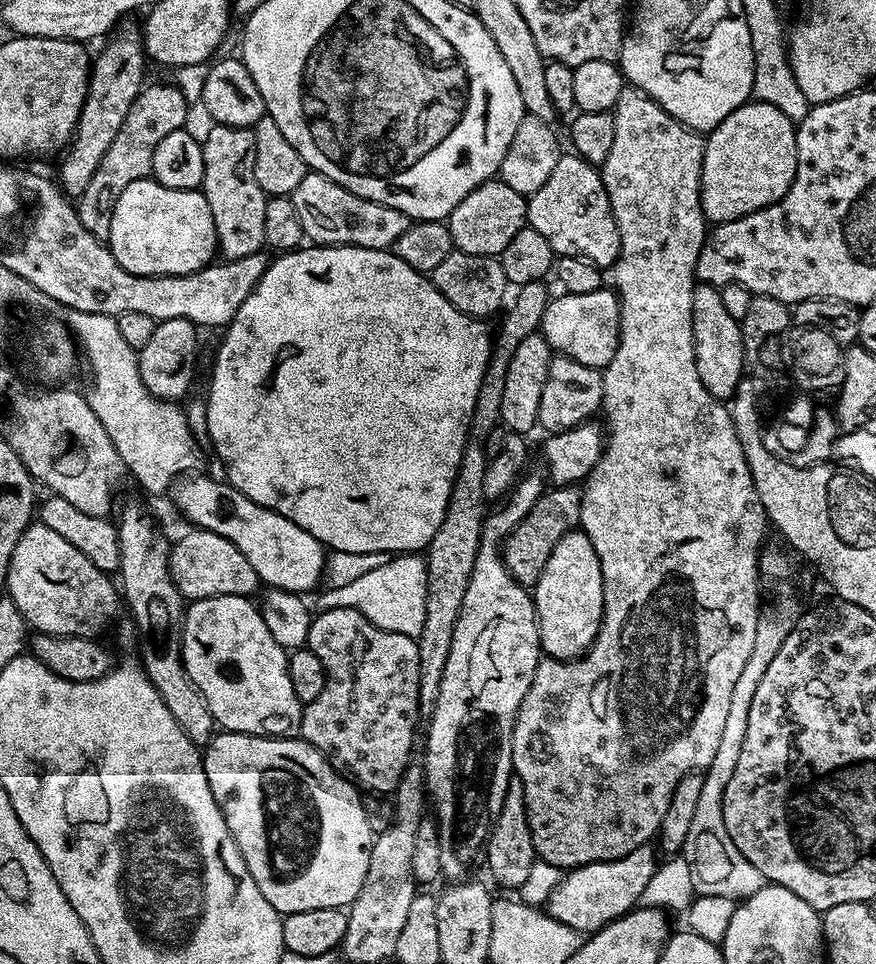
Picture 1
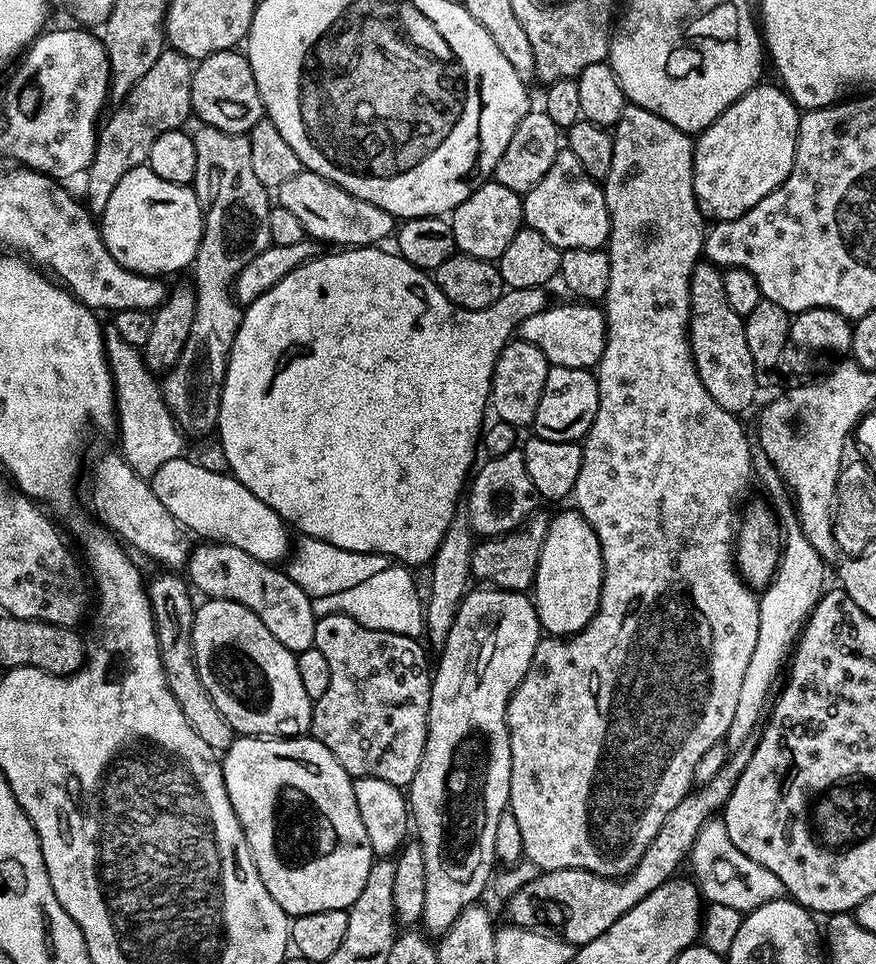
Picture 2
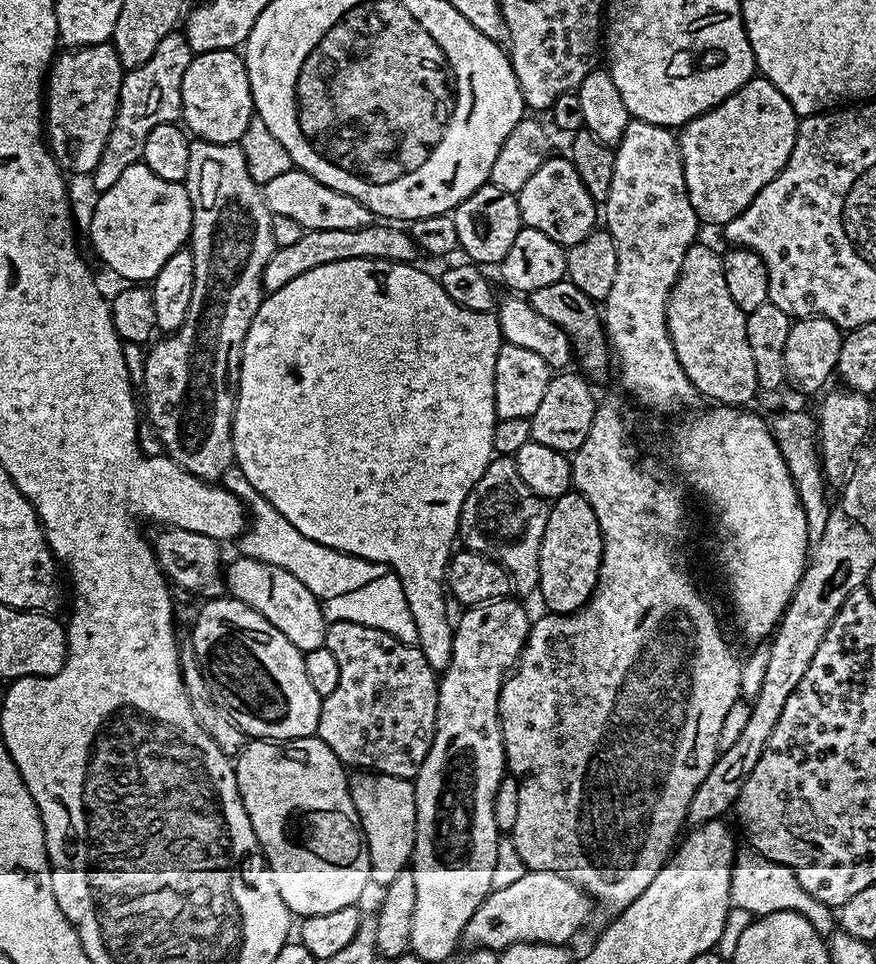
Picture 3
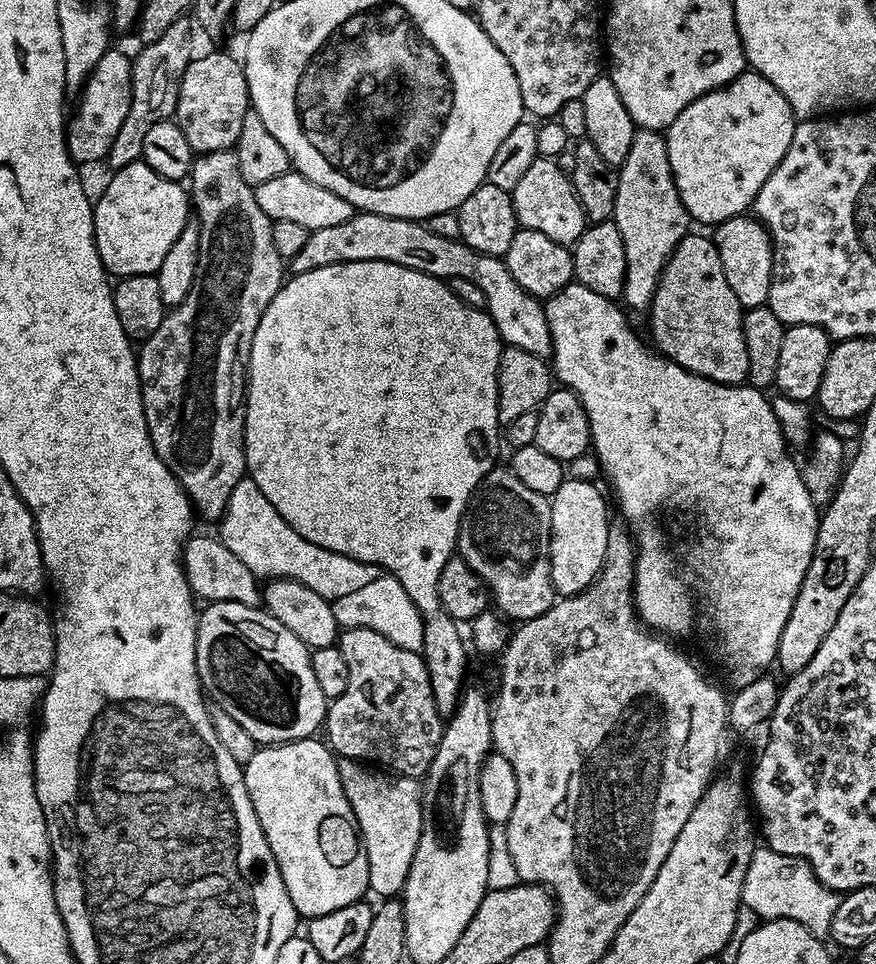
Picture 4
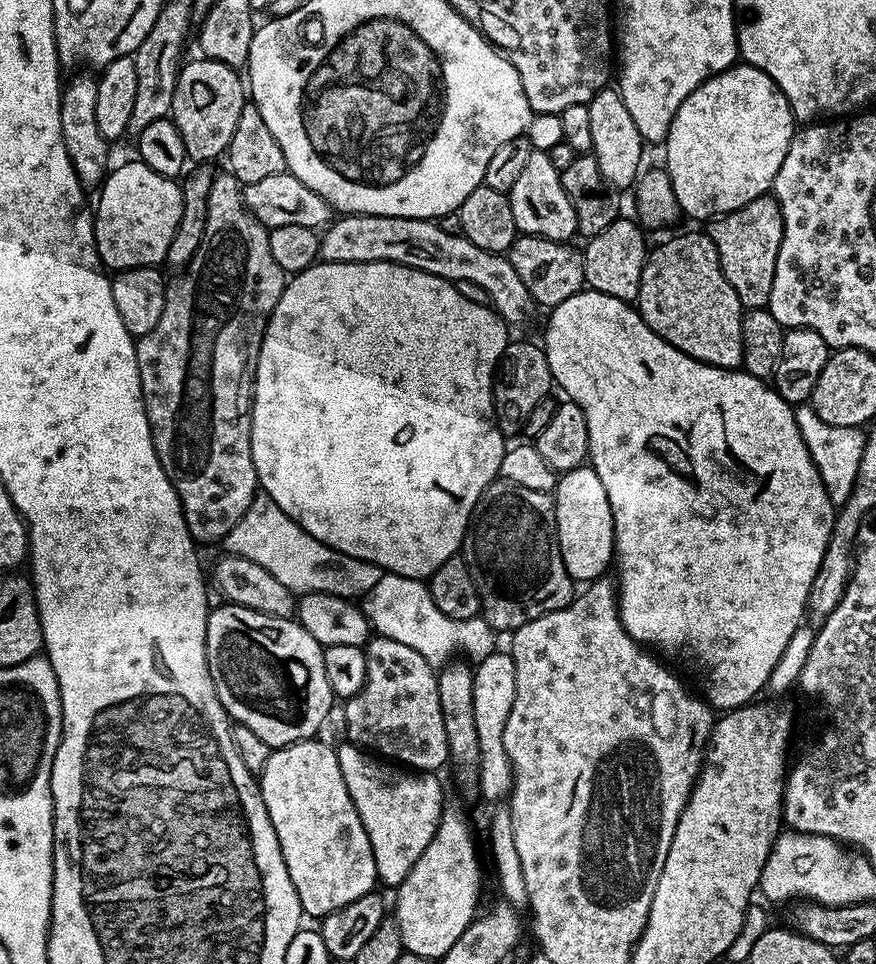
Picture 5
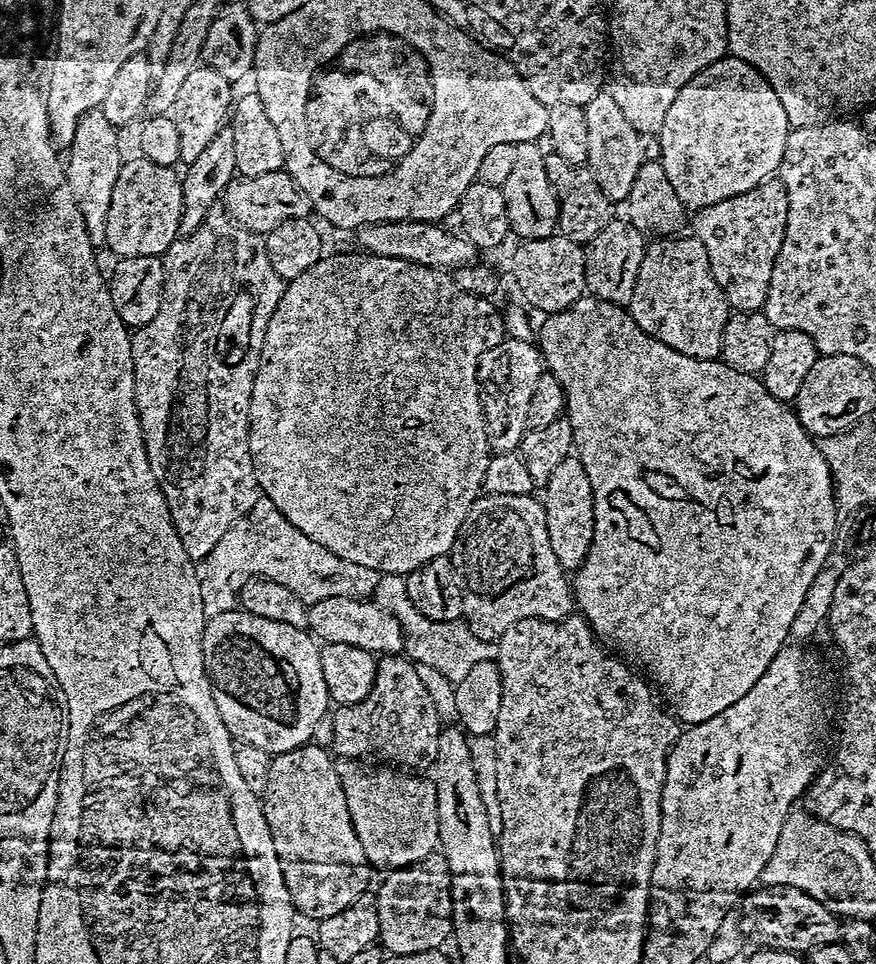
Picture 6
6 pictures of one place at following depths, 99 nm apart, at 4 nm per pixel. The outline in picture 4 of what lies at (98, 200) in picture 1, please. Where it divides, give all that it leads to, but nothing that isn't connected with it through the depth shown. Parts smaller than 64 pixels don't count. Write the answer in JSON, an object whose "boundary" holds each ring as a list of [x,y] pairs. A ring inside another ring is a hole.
{"boundary":[[[184,16],[176,19],[160,38],[143,45],[142,52],[135,55],[132,65],[130,114],[126,122],[122,122],[122,130],[118,130],[118,138],[114,138],[112,149],[107,154],[106,164],[109,164],[109,169],[115,170],[137,163],[142,157],[142,142],[150,126],[175,117],[180,79],[196,52],[191,32],[193,25],[187,20],[189,19]]]}

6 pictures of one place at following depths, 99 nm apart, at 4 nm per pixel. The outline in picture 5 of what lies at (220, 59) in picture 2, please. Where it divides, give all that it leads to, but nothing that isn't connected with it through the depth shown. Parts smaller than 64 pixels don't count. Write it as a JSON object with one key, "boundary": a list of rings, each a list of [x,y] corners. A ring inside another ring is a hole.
{"boundary":[[[199,59],[179,69],[170,119],[178,126],[182,142],[186,142],[189,161],[212,162],[208,160],[227,153],[230,138],[234,138],[238,114],[242,114],[246,103],[246,84],[237,69],[217,60]]]}

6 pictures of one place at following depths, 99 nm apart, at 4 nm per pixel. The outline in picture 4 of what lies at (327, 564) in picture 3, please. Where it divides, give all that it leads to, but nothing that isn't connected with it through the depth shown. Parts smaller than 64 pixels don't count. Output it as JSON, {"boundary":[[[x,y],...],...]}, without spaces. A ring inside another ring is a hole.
{"boundary":[[[251,478],[240,480],[238,486],[230,490],[230,502],[218,521],[218,527],[218,538],[226,550],[230,550],[230,554],[234,554],[234,558],[238,558],[238,562],[256,577],[297,580],[329,602],[367,586],[382,575],[382,569],[376,564],[358,562],[346,554],[314,546],[314,542],[302,538],[302,534],[298,534],[298,530],[288,525],[286,518],[266,502],[266,494],[258,490]]]}

